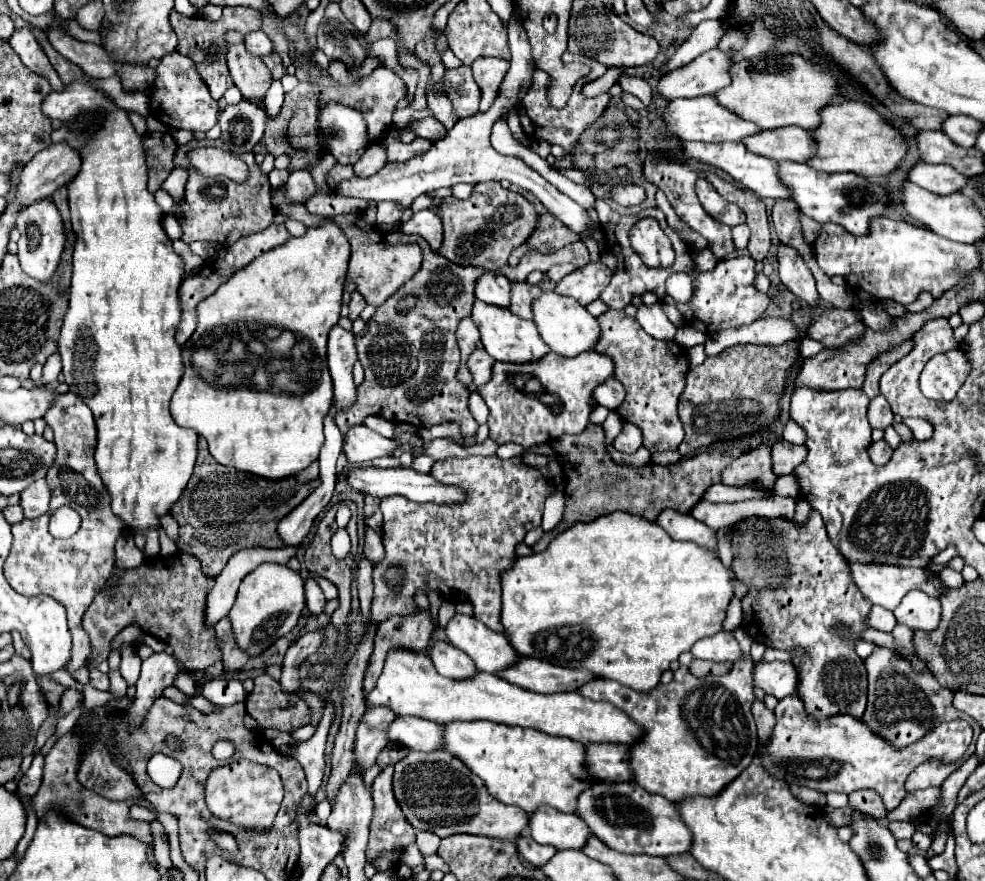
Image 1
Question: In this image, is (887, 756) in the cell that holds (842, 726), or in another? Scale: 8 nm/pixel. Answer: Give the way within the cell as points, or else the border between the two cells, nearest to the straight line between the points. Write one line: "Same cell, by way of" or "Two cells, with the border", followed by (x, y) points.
Same cell, by way of (851, 727)

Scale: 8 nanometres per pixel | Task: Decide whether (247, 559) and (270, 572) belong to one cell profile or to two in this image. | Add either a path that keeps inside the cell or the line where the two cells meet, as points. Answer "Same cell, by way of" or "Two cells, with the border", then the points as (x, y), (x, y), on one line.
Two cells, with the border (228, 616), (229, 611), (231, 611), (235, 604), (241, 581), (244, 581), (244, 578), (249, 573), (252, 573), (259, 565), (266, 562), (287, 564)

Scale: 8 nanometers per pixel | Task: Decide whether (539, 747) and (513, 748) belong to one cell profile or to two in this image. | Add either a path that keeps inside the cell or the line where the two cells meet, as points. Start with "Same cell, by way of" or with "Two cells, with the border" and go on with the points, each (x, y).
Same cell, by way of (526, 746)

